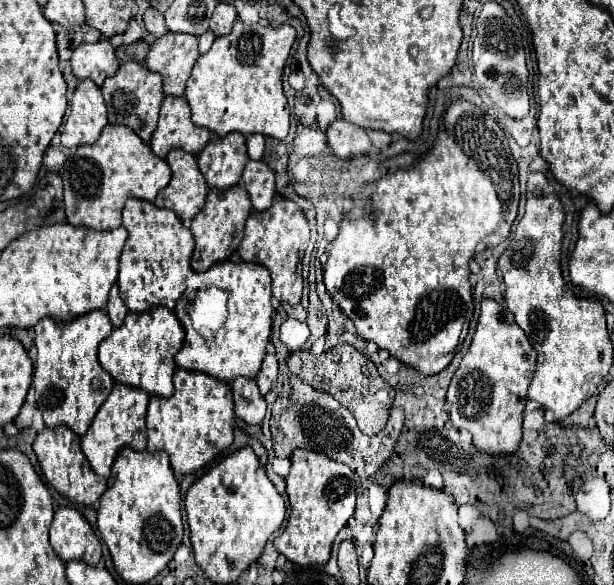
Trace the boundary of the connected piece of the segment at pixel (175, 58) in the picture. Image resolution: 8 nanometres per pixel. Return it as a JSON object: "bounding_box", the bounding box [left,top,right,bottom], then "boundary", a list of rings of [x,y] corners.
{"bounding_box":[146,33,198,97],"boundary":[[[166,33],[152,43],[146,57],[146,67],[162,75],[166,95],[182,97],[198,55],[198,37]]]}

